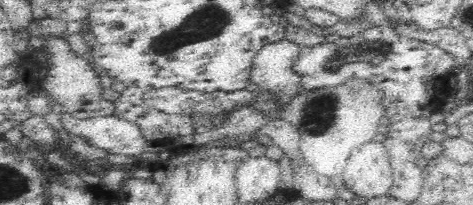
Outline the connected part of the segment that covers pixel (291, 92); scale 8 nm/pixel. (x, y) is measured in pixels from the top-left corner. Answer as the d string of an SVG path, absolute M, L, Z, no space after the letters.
M282 39L276 44L266 44L254 56L254 68L250 79L255 87L276 91L274 103L288 104L294 98L299 76L294 74L292 63L298 56L300 46L290 39Z

